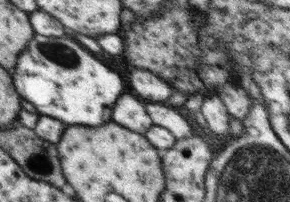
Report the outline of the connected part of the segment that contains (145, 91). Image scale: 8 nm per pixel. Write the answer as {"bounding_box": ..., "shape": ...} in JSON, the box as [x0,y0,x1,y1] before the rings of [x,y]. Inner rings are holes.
{"bounding_box":[129,69,174,104],"shape":[[[141,69],[131,71],[129,87],[137,95],[141,95],[141,97],[145,97],[145,99],[149,99],[149,101],[157,104],[165,101],[174,91],[172,85],[163,77],[153,75],[149,71],[141,71]]]}

